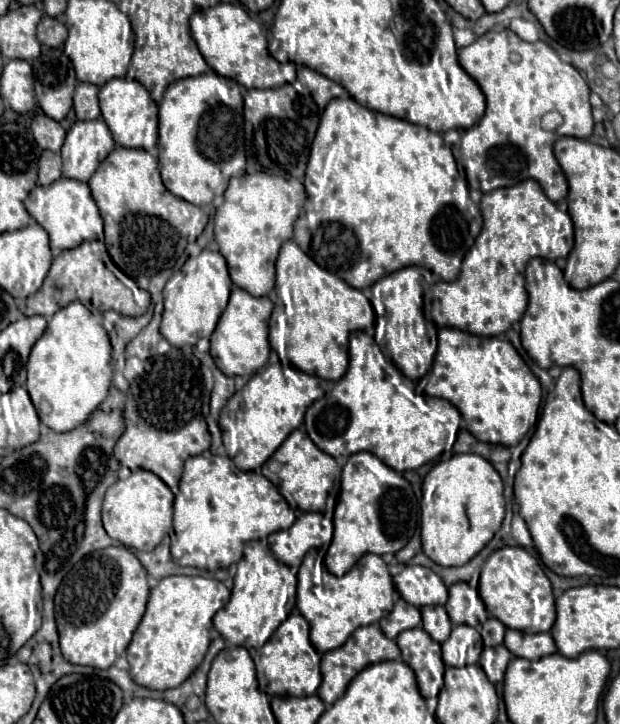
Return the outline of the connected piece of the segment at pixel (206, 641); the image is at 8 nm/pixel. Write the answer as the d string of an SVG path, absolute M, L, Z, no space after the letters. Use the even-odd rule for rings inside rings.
M168 576L150 592L142 622L132 644L128 644L130 676L136 684L150 690L168 690L180 686L204 660L210 646L212 616L228 602L230 590L214 578L204 576Z

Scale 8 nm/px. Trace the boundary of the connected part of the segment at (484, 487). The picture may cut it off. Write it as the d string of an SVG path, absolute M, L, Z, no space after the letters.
M454 454L426 474L420 510L424 554L440 566L464 566L492 540L504 520L502 478L486 458L478 454Z

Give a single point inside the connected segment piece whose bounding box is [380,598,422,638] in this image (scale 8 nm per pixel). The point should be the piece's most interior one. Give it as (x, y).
(404, 616)

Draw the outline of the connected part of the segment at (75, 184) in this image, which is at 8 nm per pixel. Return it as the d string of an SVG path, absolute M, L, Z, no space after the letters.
M60 178L50 186L36 186L28 198L24 200L26 210L30 216L48 232L50 248L54 252L76 248L86 240L99 241L102 234L102 218L98 214L98 206L90 196L90 188L86 182Z

